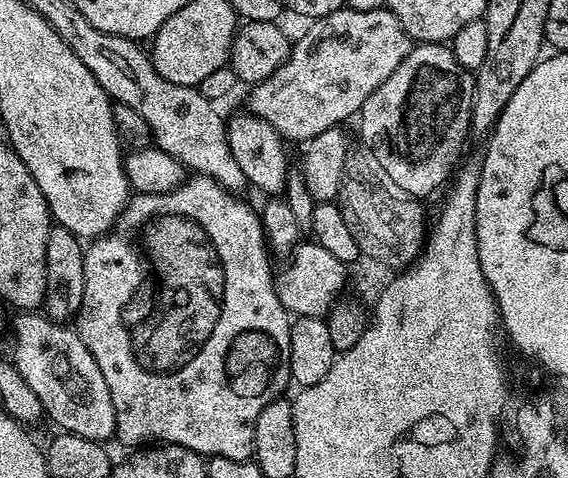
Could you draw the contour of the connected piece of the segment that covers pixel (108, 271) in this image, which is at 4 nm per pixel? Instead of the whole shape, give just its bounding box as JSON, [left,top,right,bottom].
[76,174,292,461]

